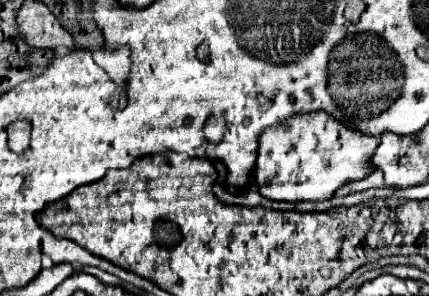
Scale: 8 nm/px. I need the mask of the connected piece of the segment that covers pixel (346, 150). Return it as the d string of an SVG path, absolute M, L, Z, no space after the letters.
M323 110L291 116L283 124L261 132L253 182L259 194L269 200L321 202L331 198L343 184L369 176L375 170L371 156L377 146L379 136L353 130Z

